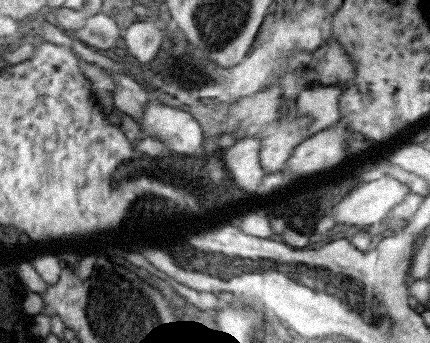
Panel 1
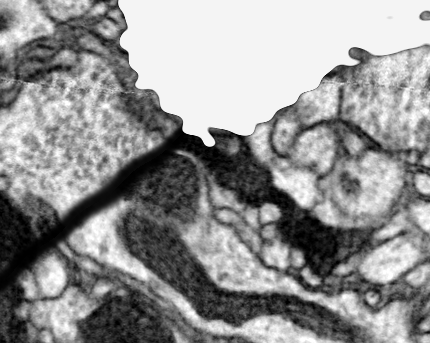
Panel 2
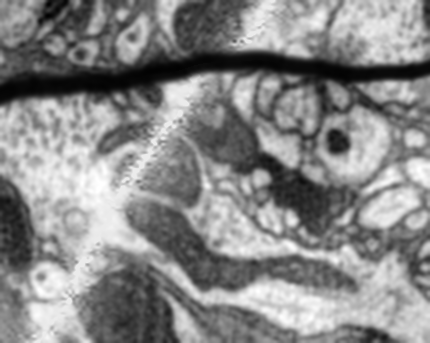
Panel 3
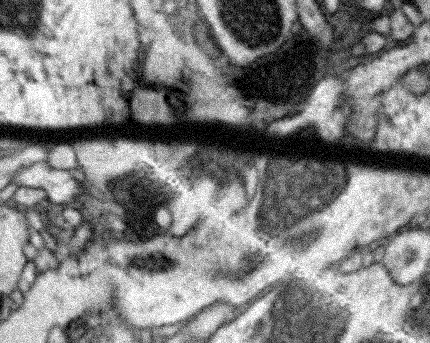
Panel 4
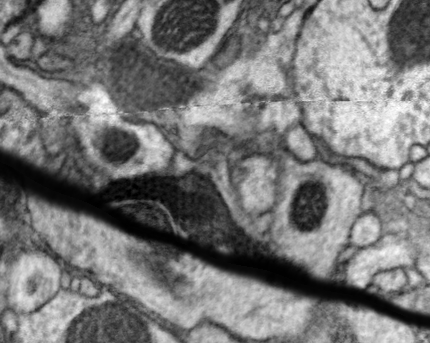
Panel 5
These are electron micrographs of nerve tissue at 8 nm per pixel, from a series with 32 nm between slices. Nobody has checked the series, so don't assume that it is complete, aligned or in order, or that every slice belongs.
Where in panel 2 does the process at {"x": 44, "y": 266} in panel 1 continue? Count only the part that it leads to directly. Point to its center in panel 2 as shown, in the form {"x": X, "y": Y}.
{"x": 53, "y": 274}

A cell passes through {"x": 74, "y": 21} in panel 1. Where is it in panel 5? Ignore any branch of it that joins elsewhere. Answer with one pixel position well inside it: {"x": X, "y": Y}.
{"x": 21, "y": 47}

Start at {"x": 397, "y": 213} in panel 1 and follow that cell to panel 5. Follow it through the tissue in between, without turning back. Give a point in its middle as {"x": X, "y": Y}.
{"x": 395, "y": 282}

